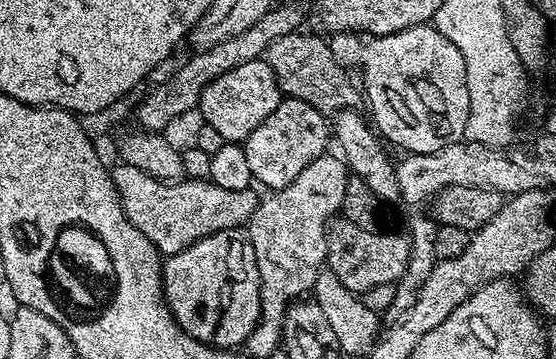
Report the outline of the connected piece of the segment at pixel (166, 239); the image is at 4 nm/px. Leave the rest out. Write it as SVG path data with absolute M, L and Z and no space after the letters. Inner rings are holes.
M125 164L113 167L112 177L114 188L118 193L118 200L128 216L128 220L136 228L140 228L140 232L144 232L144 236L148 236L148 240L152 240L152 244L163 256L180 252L193 242L198 242L201 238L207 238L221 230L237 230L245 227L260 201L259 195L254 195L253 189L228 192L228 188L220 188L215 182L209 180L161 182L144 172L140 172L140 168L132 168Z

